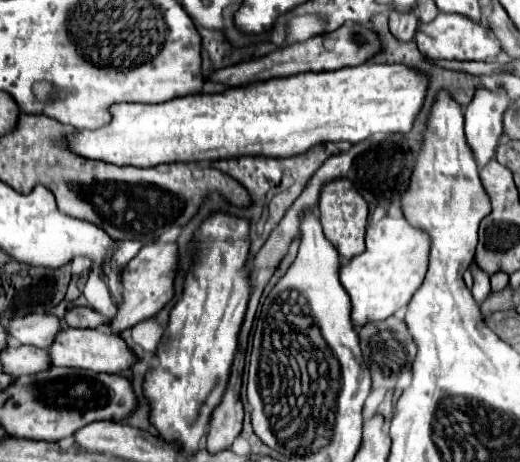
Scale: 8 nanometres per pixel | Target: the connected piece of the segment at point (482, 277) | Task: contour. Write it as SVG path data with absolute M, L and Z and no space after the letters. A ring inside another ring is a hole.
M475 267L475 271L473 271L473 277L475 277L475 283L473 283L473 289L471 289L471 293L473 293L473 299L481 305L489 295L491 295L491 287L489 287L489 275L485 275L481 269L477 269Z

